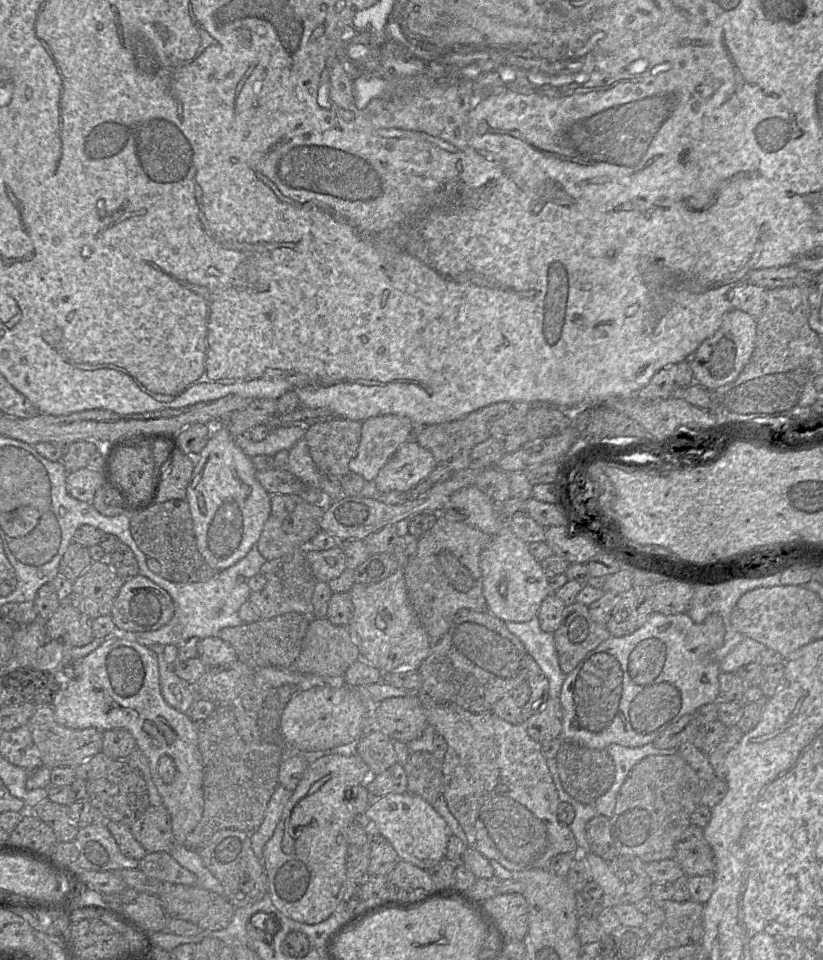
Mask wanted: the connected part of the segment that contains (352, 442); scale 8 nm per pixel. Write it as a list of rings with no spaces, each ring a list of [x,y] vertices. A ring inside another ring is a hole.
[[[333,418],[306,426],[304,438],[310,455],[321,473],[342,477],[350,472],[349,463],[356,455],[361,438],[362,422]]]

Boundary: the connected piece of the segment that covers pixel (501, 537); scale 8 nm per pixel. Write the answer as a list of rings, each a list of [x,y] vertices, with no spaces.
[[[506,522],[482,551],[480,569],[488,611],[504,622],[528,622],[537,617],[542,602],[553,592],[541,562],[531,554],[528,543],[519,539]]]

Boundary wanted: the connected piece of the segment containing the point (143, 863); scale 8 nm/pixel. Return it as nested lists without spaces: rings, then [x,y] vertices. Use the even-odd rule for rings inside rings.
[[[148,852],[138,861],[138,869],[162,883],[196,885],[196,876],[182,867],[169,852]]]

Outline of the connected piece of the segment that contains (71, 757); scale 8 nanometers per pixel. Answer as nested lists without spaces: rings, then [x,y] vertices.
[[[53,704],[35,707],[28,722],[39,764],[48,768],[75,767],[102,749],[102,732],[96,728],[72,729],[59,724],[54,715]]]

